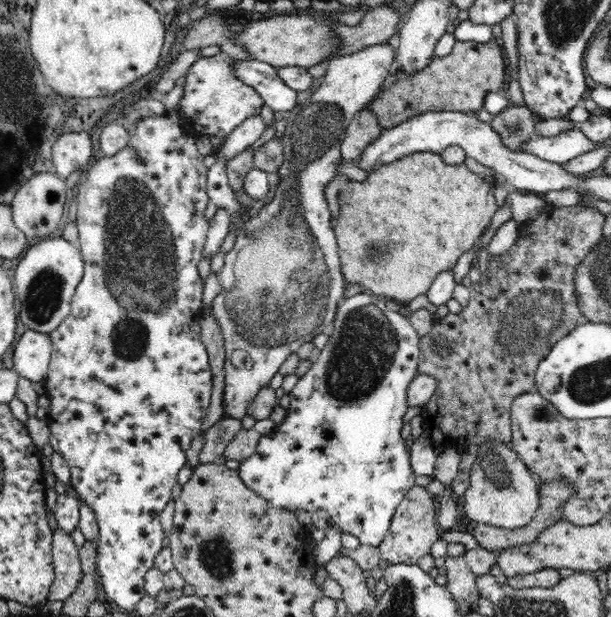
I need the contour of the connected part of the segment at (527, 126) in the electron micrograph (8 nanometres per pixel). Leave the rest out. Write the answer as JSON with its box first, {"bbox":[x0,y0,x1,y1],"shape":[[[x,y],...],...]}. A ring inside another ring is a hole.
{"bbox":[490,104,544,152],"shape":[[[510,104],[500,116],[492,116],[490,126],[498,132],[504,146],[514,152],[522,152],[524,142],[540,136],[536,134],[536,126],[540,122],[544,120],[536,118],[536,114],[526,104]]]}

